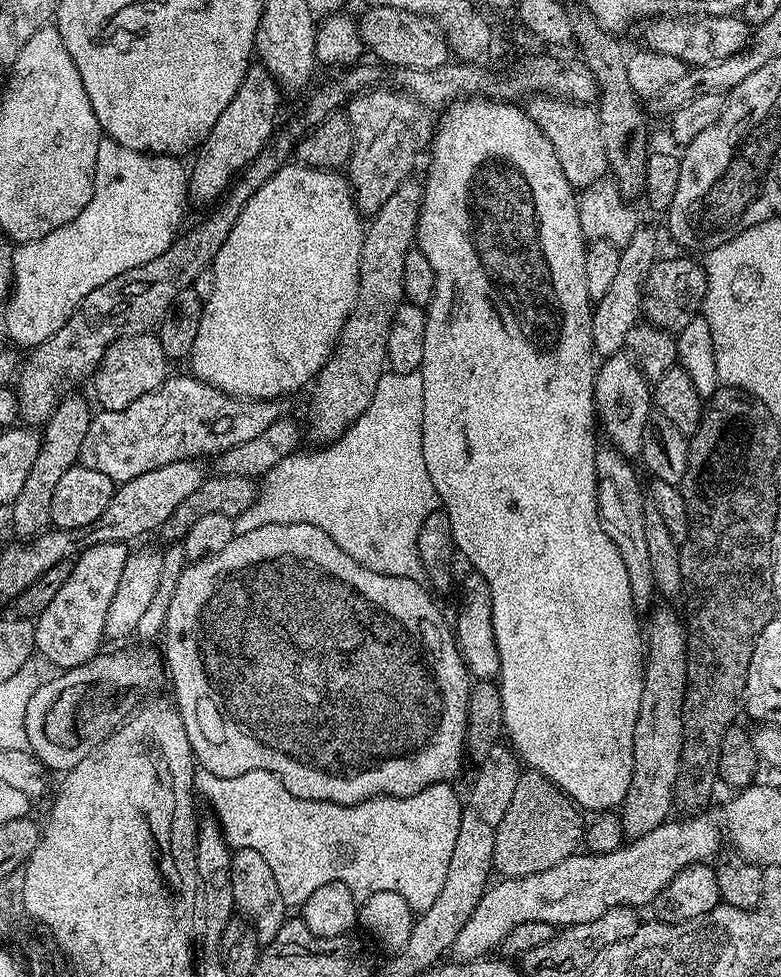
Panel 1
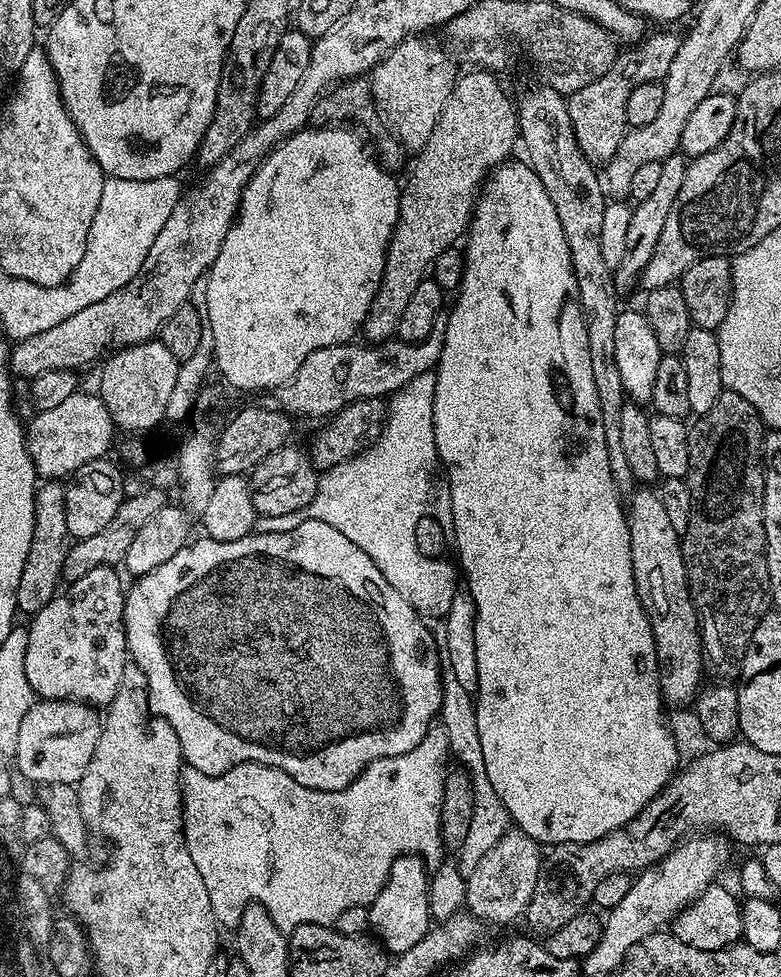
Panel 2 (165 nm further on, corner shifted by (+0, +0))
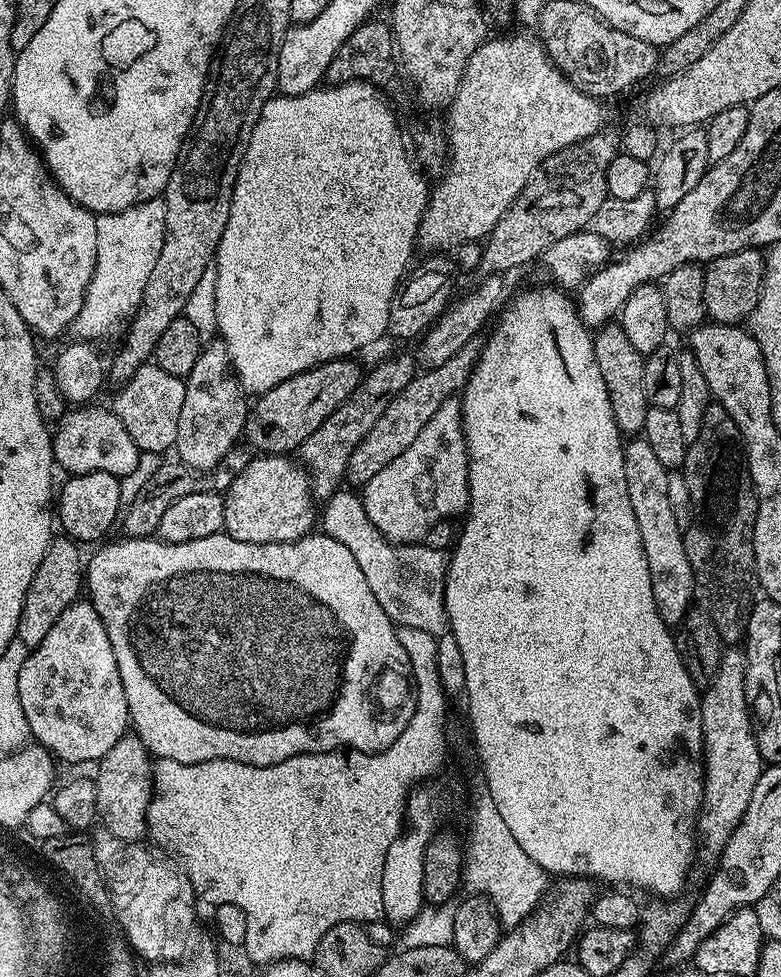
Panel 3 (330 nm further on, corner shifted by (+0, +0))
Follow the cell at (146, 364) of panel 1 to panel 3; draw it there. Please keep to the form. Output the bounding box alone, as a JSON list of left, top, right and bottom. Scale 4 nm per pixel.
[110,362,186,453]

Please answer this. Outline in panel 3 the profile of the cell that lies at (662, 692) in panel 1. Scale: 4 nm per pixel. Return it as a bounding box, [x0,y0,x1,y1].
[624,438,693,626]

